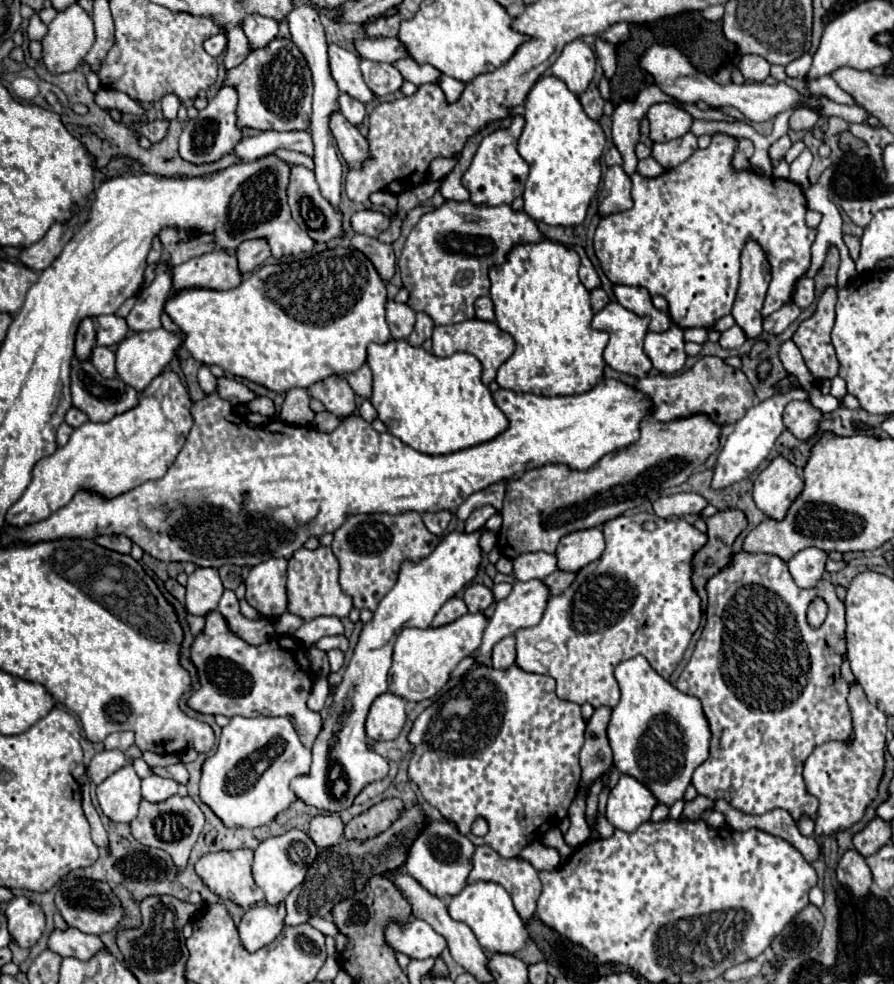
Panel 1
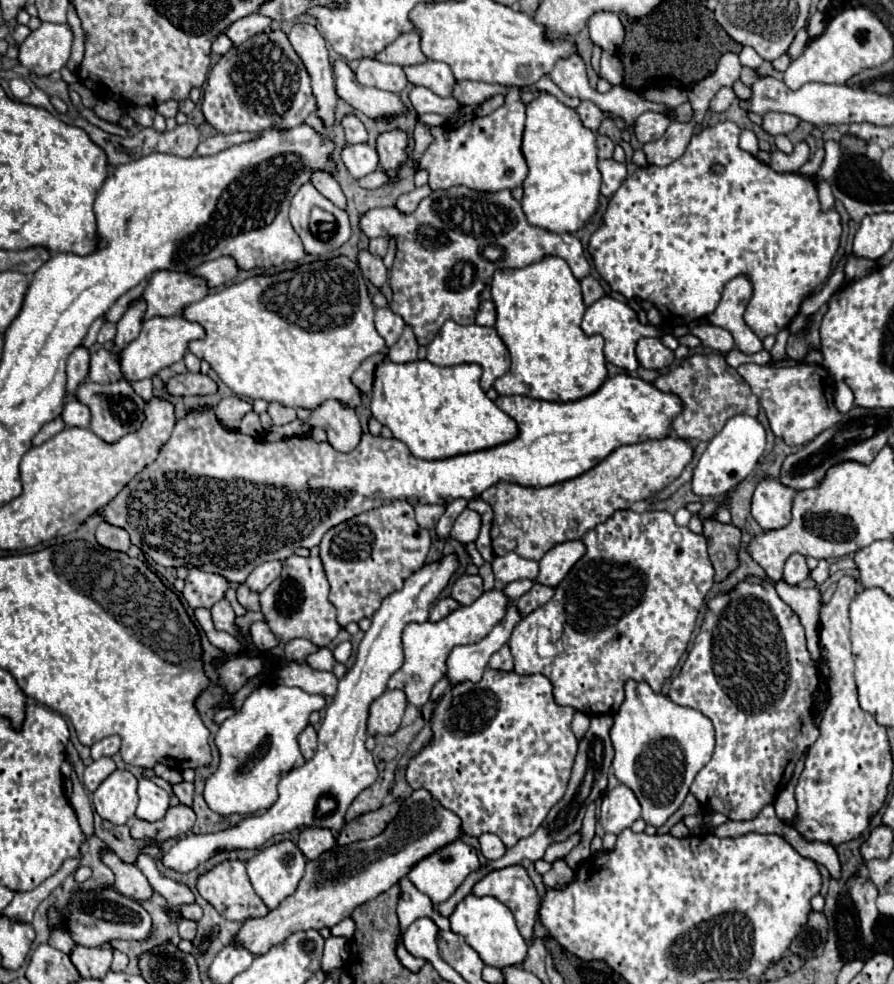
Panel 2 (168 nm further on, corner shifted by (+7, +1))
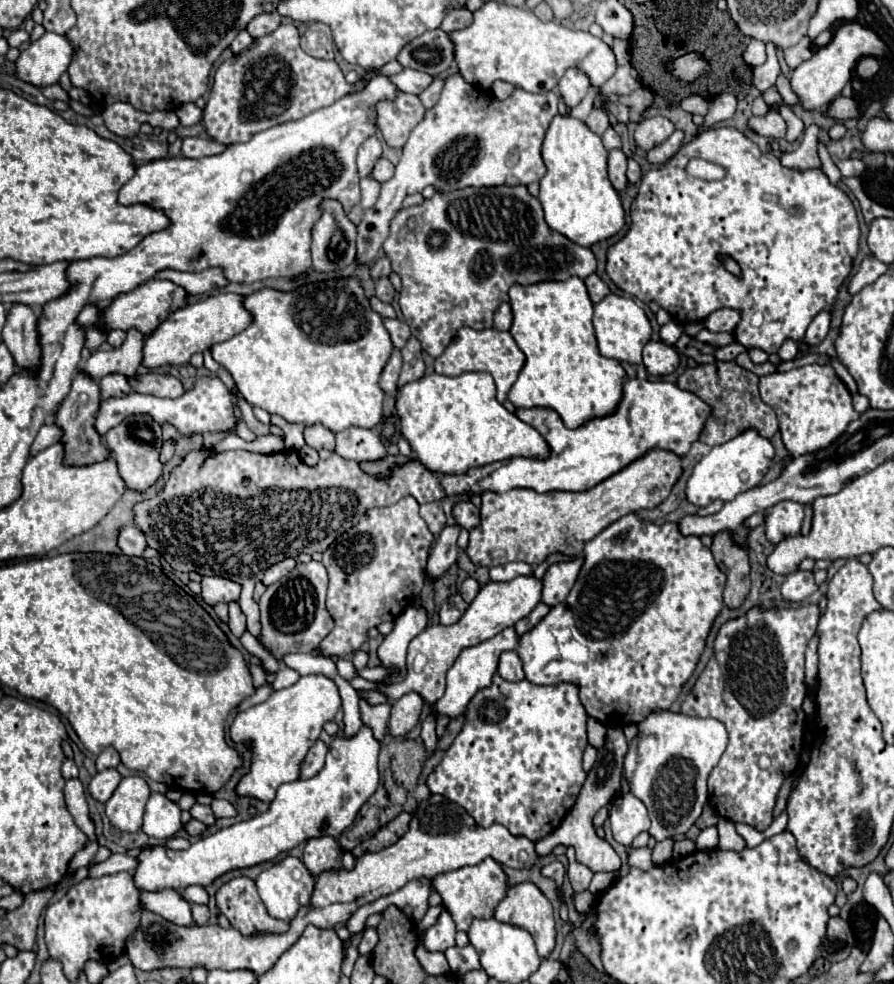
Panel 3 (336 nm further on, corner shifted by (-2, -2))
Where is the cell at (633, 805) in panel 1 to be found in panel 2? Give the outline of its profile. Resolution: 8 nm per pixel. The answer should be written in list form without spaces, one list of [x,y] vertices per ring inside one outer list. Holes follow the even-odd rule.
[[[619,784],[613,790],[603,794],[599,818],[605,832],[619,834],[621,830],[631,828],[631,824],[637,818],[641,818],[641,804],[637,802],[631,788],[627,788],[625,784]]]

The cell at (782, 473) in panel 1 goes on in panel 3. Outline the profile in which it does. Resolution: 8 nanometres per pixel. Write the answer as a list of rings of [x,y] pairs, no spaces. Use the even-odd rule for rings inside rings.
[[[794,501],[776,503],[766,517],[766,537],[770,543],[778,545],[786,537],[800,533],[804,519],[804,507]]]

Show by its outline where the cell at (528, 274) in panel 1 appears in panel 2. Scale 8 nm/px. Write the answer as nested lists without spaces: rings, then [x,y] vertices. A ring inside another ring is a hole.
[[[545,256],[543,260],[533,262],[525,268],[507,268],[507,270],[495,272],[493,282],[491,282],[491,296],[497,310],[495,328],[511,354],[509,372],[495,380],[495,390],[499,394],[505,394],[505,396],[521,394],[521,396],[529,396],[537,400],[571,402],[571,400],[579,400],[583,396],[593,394],[603,384],[603,380],[607,378],[603,338],[587,336],[581,330],[579,324],[585,314],[581,286],[579,286],[579,280],[571,274],[563,258]]]

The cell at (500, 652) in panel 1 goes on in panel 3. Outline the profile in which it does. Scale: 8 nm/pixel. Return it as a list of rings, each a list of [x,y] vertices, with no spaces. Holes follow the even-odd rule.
[[[504,651],[500,655],[500,663],[498,663],[498,675],[506,681],[522,681],[524,679],[524,671],[522,671],[522,661],[516,655],[516,651]]]

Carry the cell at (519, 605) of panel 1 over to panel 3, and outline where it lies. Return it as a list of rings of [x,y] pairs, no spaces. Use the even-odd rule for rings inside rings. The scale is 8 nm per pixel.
[[[514,627],[504,629],[502,633],[498,633],[496,637],[482,641],[474,647],[468,647],[460,653],[460,657],[456,659],[456,663],[450,667],[448,675],[446,675],[446,693],[442,699],[438,699],[438,703],[432,707],[434,717],[448,717],[448,719],[456,719],[458,715],[462,715],[466,711],[468,701],[484,687],[490,687],[492,683],[492,675],[496,673],[498,667],[498,657],[508,651],[508,649],[516,649],[518,645],[518,635],[514,631]]]

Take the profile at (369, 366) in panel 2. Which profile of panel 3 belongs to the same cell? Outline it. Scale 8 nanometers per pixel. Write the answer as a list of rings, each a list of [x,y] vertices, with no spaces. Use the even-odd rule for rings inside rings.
[[[394,349],[390,361],[386,363],[386,367],[382,371],[382,377],[380,377],[380,387],[384,389],[386,395],[396,393],[396,381],[398,381],[400,369],[402,369],[402,355],[400,355],[400,349]]]

